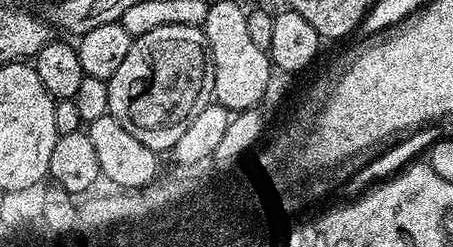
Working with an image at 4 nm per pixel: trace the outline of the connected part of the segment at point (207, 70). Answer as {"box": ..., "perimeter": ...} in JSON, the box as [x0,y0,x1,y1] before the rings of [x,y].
{"box":[107,24,214,152],"perimeter":[[[170,24],[134,38],[130,52],[126,52],[126,60],[122,60],[118,72],[107,79],[107,84],[110,92],[108,112],[115,116],[118,124],[122,124],[122,128],[126,128],[130,136],[142,140],[142,144],[150,149],[157,152],[171,151],[178,136],[182,136],[182,132],[190,128],[194,116],[198,116],[198,112],[202,112],[202,108],[213,101],[214,68],[203,29],[186,24]]]}

